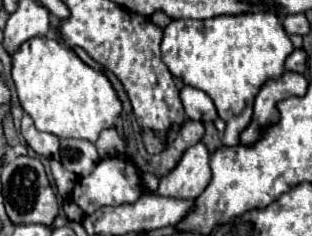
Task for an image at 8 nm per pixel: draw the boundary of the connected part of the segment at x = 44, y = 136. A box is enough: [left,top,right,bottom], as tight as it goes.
[21,115,59,157]

